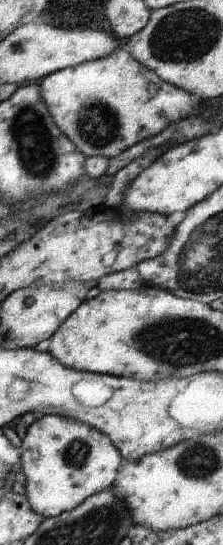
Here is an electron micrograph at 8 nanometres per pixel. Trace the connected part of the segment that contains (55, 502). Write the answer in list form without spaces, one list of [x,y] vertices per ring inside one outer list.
[[[42,415],[22,436],[21,470],[26,477],[24,495],[35,514],[44,519],[71,511],[86,498],[111,487],[123,458],[106,434],[74,418]]]

